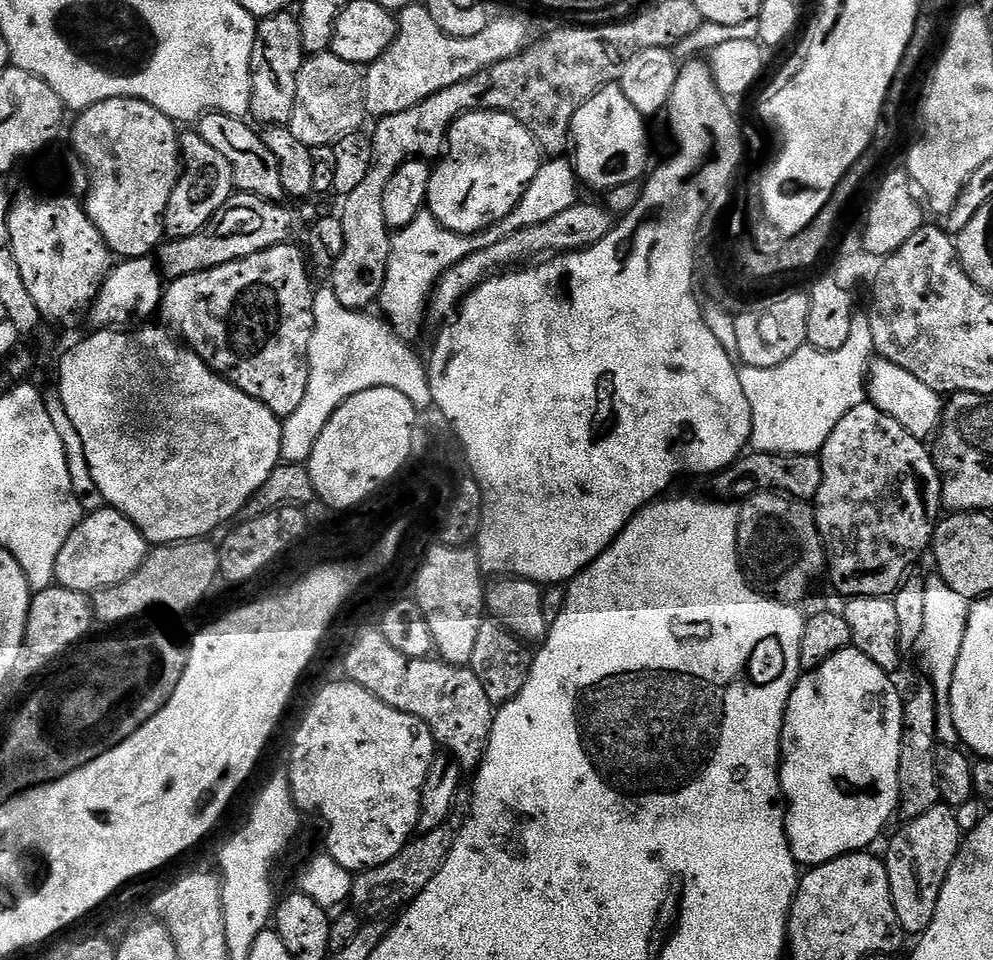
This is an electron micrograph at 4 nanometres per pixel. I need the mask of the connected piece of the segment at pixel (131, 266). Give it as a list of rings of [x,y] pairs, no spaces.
[[[143,256],[133,260],[121,259],[120,264],[111,269],[104,277],[104,285],[100,293],[90,305],[92,312],[92,328],[96,330],[124,330],[133,320],[133,325],[140,326],[151,316],[157,315],[160,302],[164,298],[166,287],[165,277],[162,275],[157,261],[152,256]]]

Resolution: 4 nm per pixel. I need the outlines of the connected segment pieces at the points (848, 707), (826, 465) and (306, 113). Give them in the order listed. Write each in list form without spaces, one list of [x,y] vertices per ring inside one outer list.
[[[847,648],[834,658],[826,658],[822,666],[818,666],[813,672],[804,672],[796,681],[794,690],[788,699],[788,705],[784,711],[784,729],[780,735],[780,790],[786,801],[786,815],[784,828],[788,832],[788,845],[792,851],[792,857],[800,866],[815,866],[825,864],[839,856],[845,856],[848,852],[863,852],[871,849],[872,843],[884,832],[888,819],[897,815],[900,806],[900,787],[898,786],[898,758],[902,746],[902,722],[904,721],[904,700],[896,689],[896,684],[889,673],[883,672],[866,654],[862,654],[857,648]]]
[[[870,402],[854,406],[854,410],[834,426],[834,434],[826,438],[818,453],[822,486],[818,486],[814,511],[820,537],[827,548],[827,579],[832,579],[833,586],[844,598],[891,597],[915,569],[912,567],[916,564],[916,556],[912,552],[929,551],[942,516],[942,477],[928,446]]]
[[[331,50],[305,59],[298,74],[298,94],[294,94],[294,110],[287,127],[308,149],[327,149],[343,136],[359,132],[365,126],[364,77],[361,69],[350,62],[342,62]]]

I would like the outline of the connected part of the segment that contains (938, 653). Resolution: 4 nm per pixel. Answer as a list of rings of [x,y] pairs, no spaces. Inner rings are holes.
[[[932,574],[932,577],[929,575],[924,585],[926,586],[926,622],[922,625],[918,653],[920,652],[920,660],[928,671],[927,679],[936,689],[936,705],[938,706],[936,735],[939,743],[956,746],[960,744],[960,735],[954,726],[950,690],[954,682],[954,666],[958,666],[958,654],[962,654],[962,638],[966,636],[970,602],[962,598],[962,594],[950,590],[950,586],[946,586],[946,582],[939,574]]]

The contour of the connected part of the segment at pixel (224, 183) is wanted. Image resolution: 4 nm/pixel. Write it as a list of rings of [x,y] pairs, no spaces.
[[[181,131],[178,139],[180,141],[180,164],[182,171],[177,175],[176,185],[172,187],[170,202],[166,206],[164,215],[164,231],[173,240],[190,238],[190,234],[198,234],[210,218],[219,208],[234,195],[232,183],[232,172],[228,169],[226,158],[202,138],[199,131]]]

